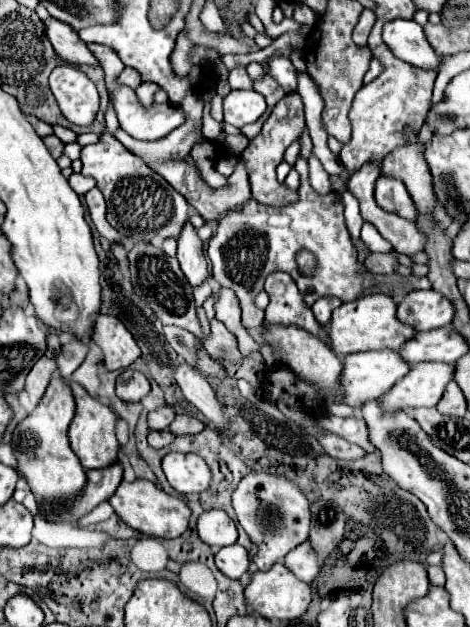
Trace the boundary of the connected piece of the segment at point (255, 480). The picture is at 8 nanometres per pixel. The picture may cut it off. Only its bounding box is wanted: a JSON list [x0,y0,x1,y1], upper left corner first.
[233,471,311,571]

